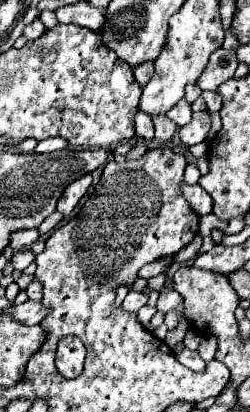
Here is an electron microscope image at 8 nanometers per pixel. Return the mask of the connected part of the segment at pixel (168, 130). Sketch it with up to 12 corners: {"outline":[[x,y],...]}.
{"outline":[[167,116],[153,118],[155,140],[167,142],[177,126]]}

